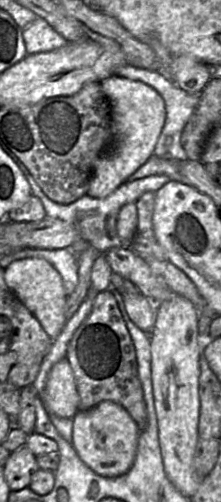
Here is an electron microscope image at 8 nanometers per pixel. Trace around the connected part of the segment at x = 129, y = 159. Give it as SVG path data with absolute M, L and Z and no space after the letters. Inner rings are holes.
M111 75L102 80L100 86L110 103L114 148L97 160L86 193L93 198L105 198L110 195L154 155L166 116L165 103L161 95L143 82Z

